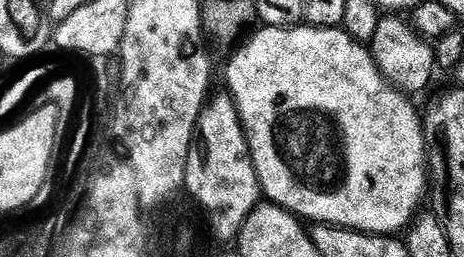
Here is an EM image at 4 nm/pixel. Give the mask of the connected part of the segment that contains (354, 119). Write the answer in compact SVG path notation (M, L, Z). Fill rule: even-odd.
M259 27L231 53L226 64L228 65L225 89L235 101L235 106L239 112L239 121L247 133L251 158L259 176L259 188L262 196L270 204L280 205L283 209L295 214L296 217L306 219L311 223L339 225L342 229L356 229L359 233L399 235L408 228L420 212L421 206L419 204L422 203L423 196L426 193L428 196L429 193L429 154L427 152L425 125L421 120L421 113L418 113L411 106L412 98L406 93L399 92L395 86L389 85L383 80L381 71L375 66L375 61L371 57L371 50L366 44L355 41L342 28L269 29Z

